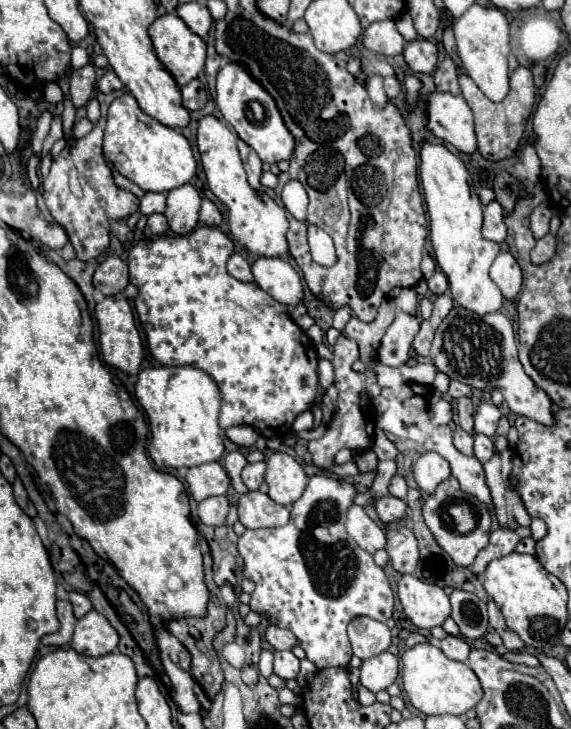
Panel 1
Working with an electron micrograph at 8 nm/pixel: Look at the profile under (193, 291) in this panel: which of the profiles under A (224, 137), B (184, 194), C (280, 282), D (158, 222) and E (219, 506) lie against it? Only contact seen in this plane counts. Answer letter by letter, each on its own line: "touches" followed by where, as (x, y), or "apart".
A: touches (232, 239)
B: touches (184, 234)
C: touches (270, 294)
D: touches (159, 235)
E: apart

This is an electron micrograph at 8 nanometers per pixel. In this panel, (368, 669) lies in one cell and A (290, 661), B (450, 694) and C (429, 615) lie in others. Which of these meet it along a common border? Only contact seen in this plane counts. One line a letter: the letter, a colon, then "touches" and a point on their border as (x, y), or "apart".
A: apart
B: touches (399, 668)
C: apart

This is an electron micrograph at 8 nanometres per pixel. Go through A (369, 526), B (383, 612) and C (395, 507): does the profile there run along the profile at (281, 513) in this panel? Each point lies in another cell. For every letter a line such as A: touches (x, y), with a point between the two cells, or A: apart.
A: apart
B: touches (273, 527)
C: apart

